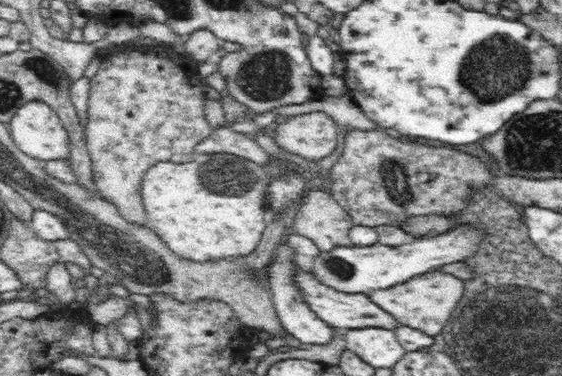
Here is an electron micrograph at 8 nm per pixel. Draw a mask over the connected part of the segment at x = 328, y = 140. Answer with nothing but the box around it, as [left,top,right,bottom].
[273,110,339,161]

